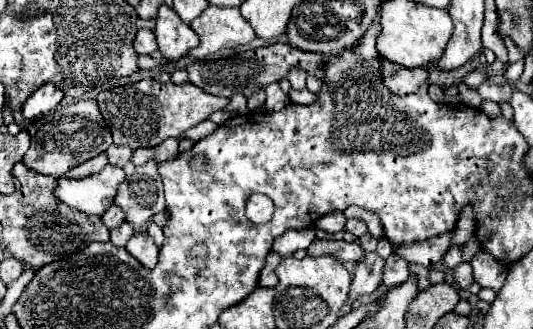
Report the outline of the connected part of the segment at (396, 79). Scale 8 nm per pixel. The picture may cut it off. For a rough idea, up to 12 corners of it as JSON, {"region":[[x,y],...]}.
{"region":[[383,64],[383,80],[393,94],[417,92],[427,68]]}

